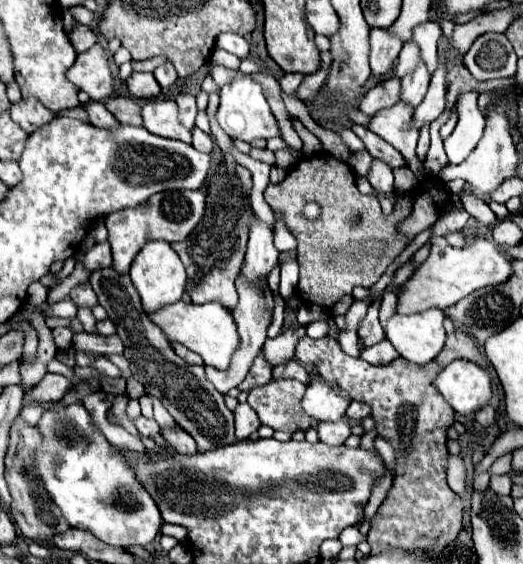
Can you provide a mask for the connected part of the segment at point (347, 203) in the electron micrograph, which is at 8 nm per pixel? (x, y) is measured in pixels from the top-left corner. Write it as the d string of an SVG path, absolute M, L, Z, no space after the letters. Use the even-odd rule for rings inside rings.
M322 152L314 156L302 158L280 184L268 184L264 190L264 200L270 204L274 212L280 214L282 222L290 230L290 234L298 242L298 266L300 266L300 280L298 280L298 296L308 304L318 304L324 308L332 308L344 294L350 294L354 286L370 288L386 268L394 262L394 258L410 244L408 238L398 234L396 226L402 218L406 218L412 210L408 202L402 202L390 216L384 216L380 210L380 202L376 196L362 194L356 188L356 176L348 164L336 160L332 154ZM308 202L316 202L320 206L320 216L316 220L308 220L304 216L304 206Z

